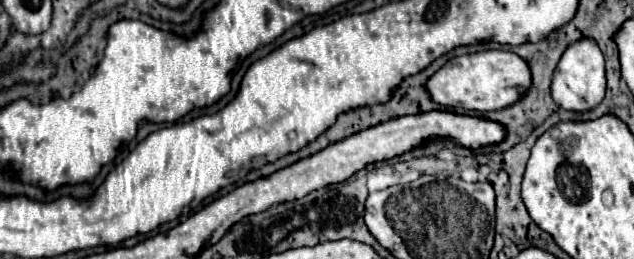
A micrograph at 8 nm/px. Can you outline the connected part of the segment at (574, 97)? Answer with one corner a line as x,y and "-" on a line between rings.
581,39
565,49
565,53
559,61
559,67
555,71
555,77
553,77
551,93
553,93
553,101
561,109
585,113
585,111
595,109
603,101
605,85
607,85
605,61
603,61
603,55
601,55
597,43
593,43
593,39

